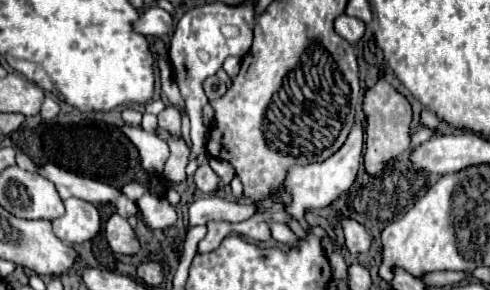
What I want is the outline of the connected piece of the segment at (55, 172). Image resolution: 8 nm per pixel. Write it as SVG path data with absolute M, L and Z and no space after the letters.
M52 163L40 167L40 175L44 175L46 179L50 179L56 185L62 199L78 197L78 199L84 199L84 201L96 203L96 205L112 203L116 207L116 213L122 215L124 219L136 217L136 219L144 221L144 217L138 211L138 205L134 201L130 201L120 189L116 189L112 185L106 185L102 181L64 171Z

